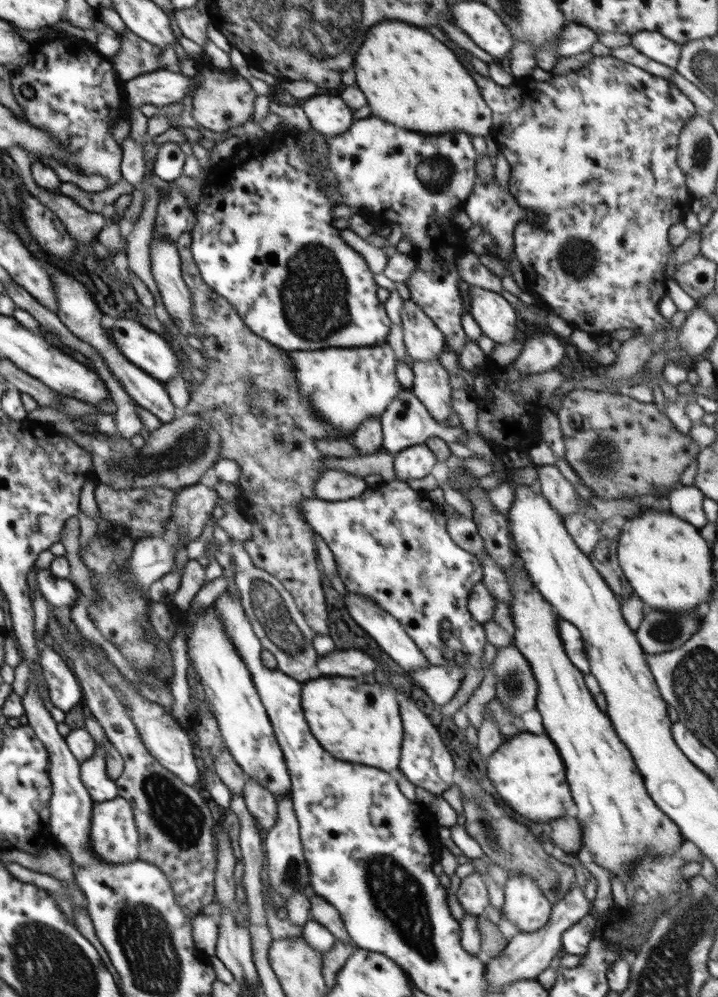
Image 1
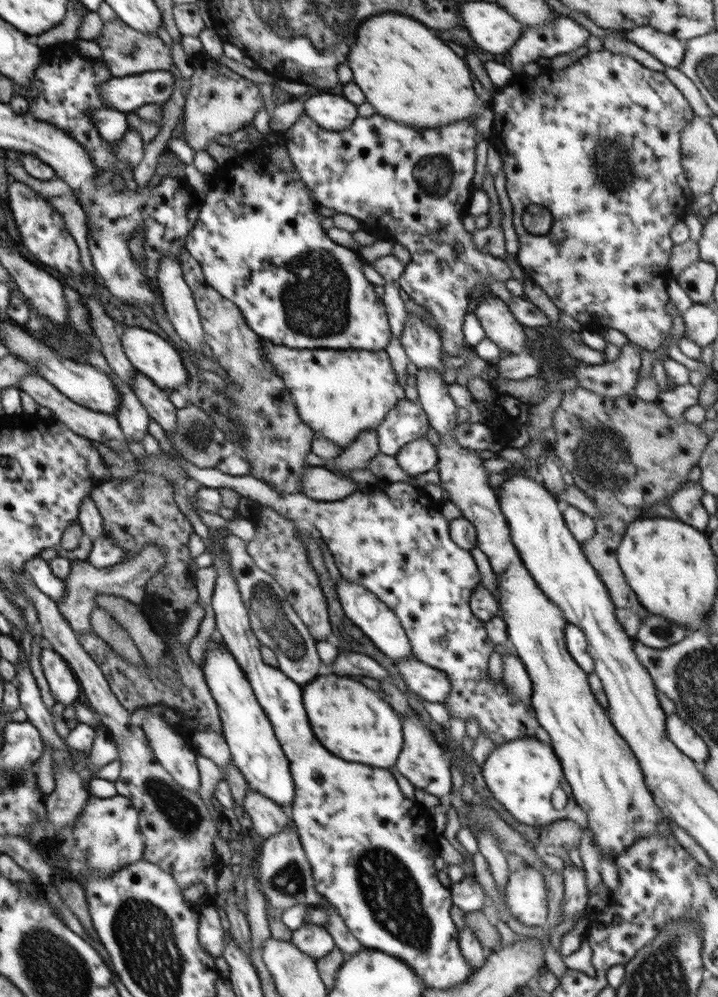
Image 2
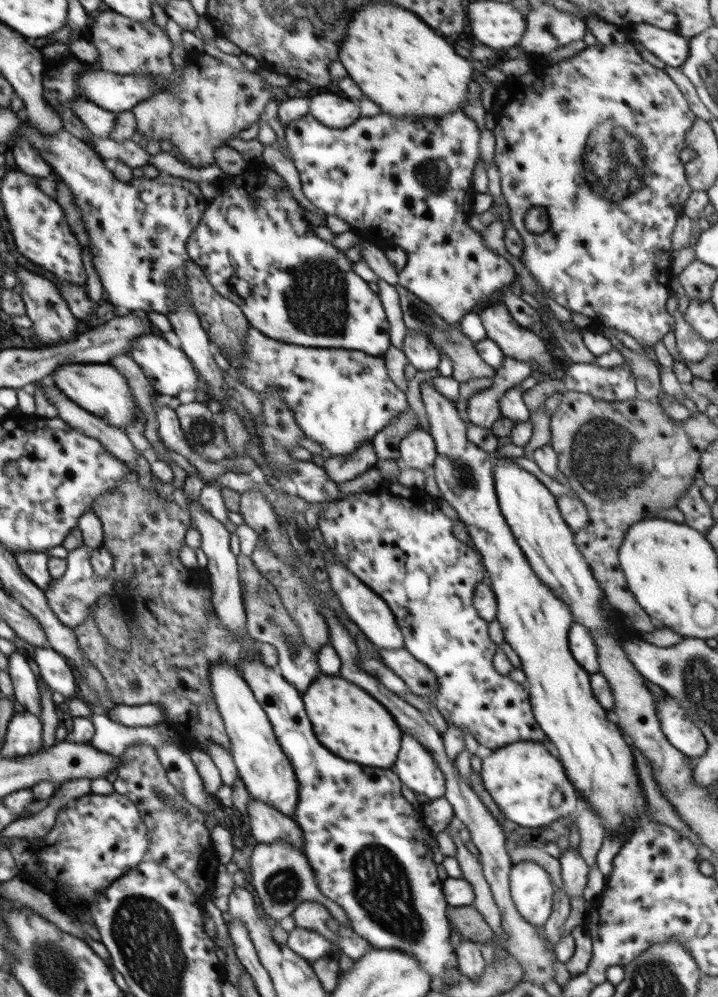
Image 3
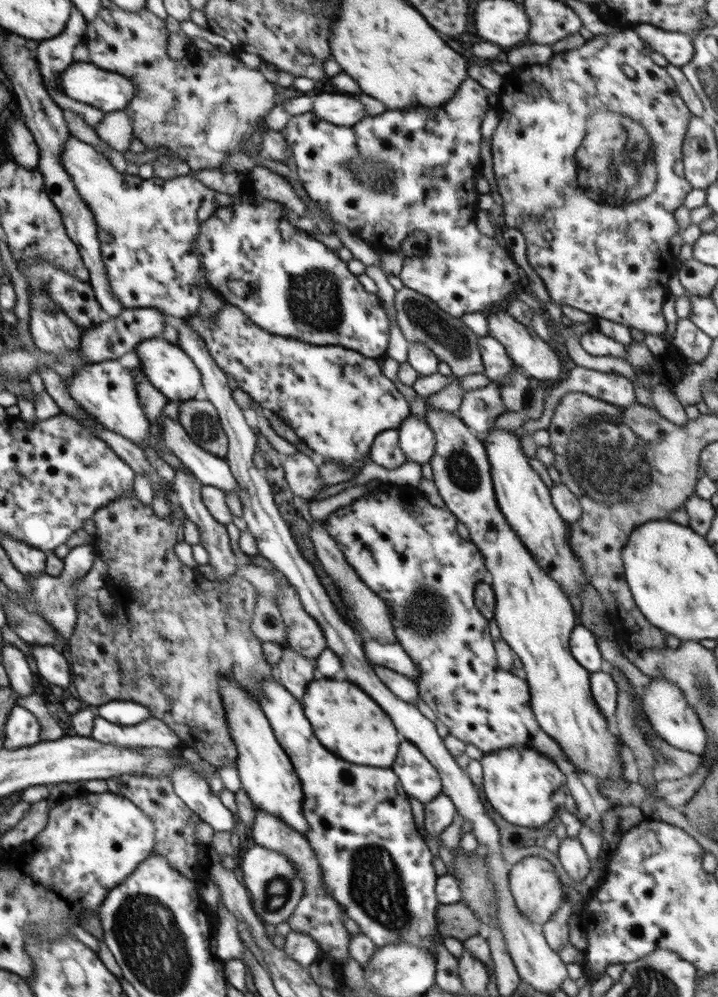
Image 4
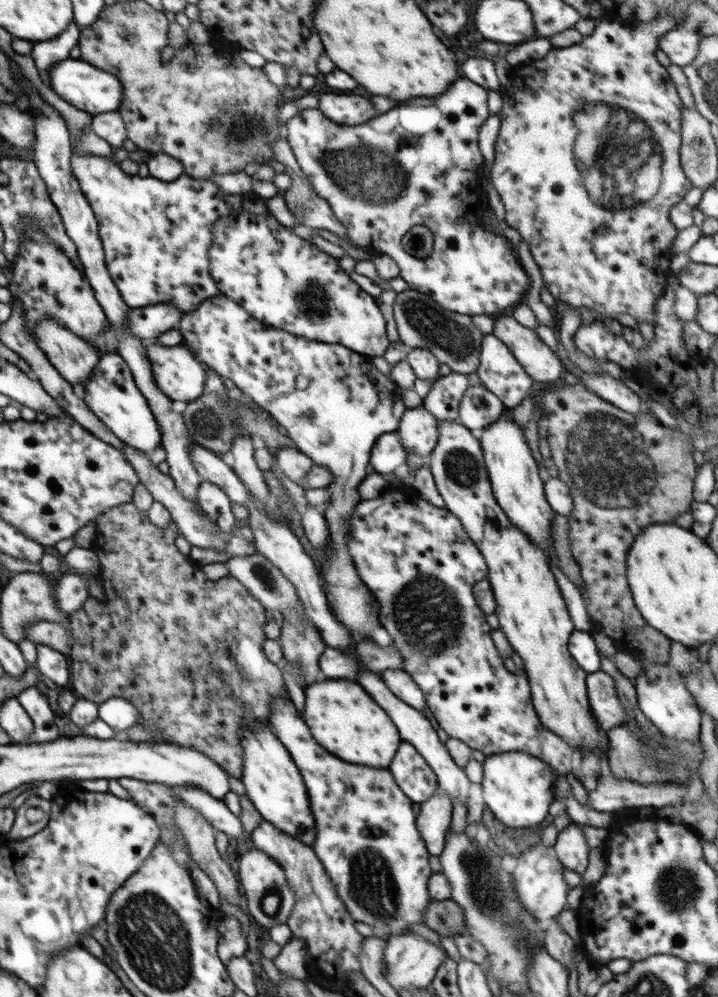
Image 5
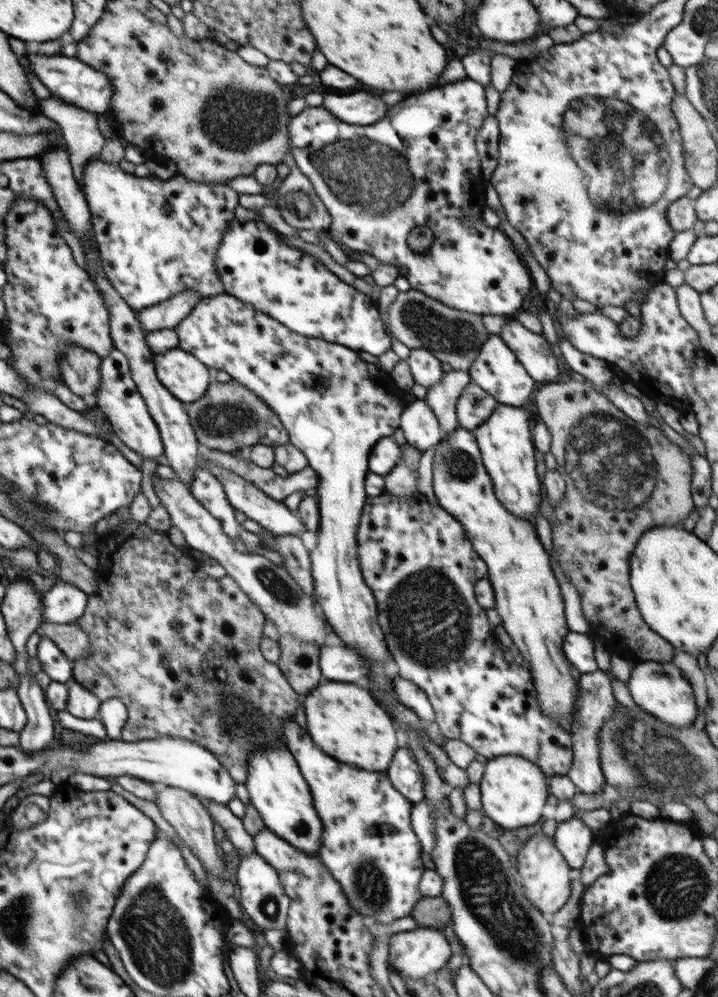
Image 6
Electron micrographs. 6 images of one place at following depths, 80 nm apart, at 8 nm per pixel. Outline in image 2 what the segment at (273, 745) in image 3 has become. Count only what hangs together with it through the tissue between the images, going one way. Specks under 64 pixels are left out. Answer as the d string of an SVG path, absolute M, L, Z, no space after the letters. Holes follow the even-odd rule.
M212 638L206 645L201 663L206 684L216 702L222 722L222 733L231 752L234 766L240 770L250 789L261 792L284 810L289 811L295 795L290 764L276 739L274 728L258 704L250 681L229 648Z

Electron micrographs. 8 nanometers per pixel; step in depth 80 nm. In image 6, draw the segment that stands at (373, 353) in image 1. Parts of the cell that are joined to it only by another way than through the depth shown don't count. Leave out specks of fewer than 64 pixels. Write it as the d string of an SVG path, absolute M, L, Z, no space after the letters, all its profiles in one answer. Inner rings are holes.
M227 293L200 299L195 309L173 329L179 336L179 347L182 350L193 354L213 372L227 372L232 380L237 380L263 400L278 415L287 430L289 442L306 455L311 468L319 474L319 485L315 490L319 494L321 521L316 532L316 547L310 552L318 609L326 624L339 636L339 643L363 654L371 668L371 673L367 676L368 690L372 690L376 698L380 698L378 692L384 692L390 696L390 700L398 701L391 678L386 672L386 662L391 652L377 619L377 602L365 583L358 560L357 530L368 497L364 489L364 478L369 472L370 453L378 440L392 437L396 432L406 407L404 390L395 384L389 372L364 362L357 351L292 332L277 320Z

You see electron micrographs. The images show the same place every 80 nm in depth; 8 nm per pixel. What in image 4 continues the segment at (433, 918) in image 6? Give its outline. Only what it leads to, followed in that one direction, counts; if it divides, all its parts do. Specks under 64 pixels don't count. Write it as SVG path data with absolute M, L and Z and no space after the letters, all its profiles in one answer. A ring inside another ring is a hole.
M463 902L438 905L435 909L437 916L437 931L442 936L452 936L464 941L470 936L483 933L482 924L476 913Z

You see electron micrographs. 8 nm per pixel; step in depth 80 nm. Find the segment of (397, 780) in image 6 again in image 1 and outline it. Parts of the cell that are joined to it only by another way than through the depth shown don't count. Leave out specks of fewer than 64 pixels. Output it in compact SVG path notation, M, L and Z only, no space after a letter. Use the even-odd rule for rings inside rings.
M410 697L399 706L399 714L403 725L404 739L398 770L402 771L413 785L434 795L440 795L449 790L453 786L457 772L453 755L442 742L441 734L438 733L430 718L422 712L422 709L418 708L417 704L414 704L414 700Z

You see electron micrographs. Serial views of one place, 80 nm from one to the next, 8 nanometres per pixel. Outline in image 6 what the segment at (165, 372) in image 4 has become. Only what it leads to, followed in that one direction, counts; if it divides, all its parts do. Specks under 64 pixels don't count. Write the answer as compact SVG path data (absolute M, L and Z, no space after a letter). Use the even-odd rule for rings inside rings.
M179 346L162 354L153 354L153 364L158 380L181 402L191 403L204 396L214 372L201 364L193 354Z

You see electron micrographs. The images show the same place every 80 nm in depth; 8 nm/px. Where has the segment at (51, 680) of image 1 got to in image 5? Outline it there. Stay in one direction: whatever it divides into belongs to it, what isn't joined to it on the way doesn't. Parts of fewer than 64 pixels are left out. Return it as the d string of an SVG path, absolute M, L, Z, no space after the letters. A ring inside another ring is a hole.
M36 644L36 650L37 670L57 685L69 687L71 670L68 657L48 644Z

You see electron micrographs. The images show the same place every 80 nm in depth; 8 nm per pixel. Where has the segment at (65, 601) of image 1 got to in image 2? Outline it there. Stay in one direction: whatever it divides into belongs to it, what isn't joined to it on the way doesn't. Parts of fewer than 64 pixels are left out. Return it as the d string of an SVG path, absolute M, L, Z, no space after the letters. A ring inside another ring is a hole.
M39 555L25 564L25 574L32 582L52 600L58 602L66 594L67 584L51 571L48 561Z

